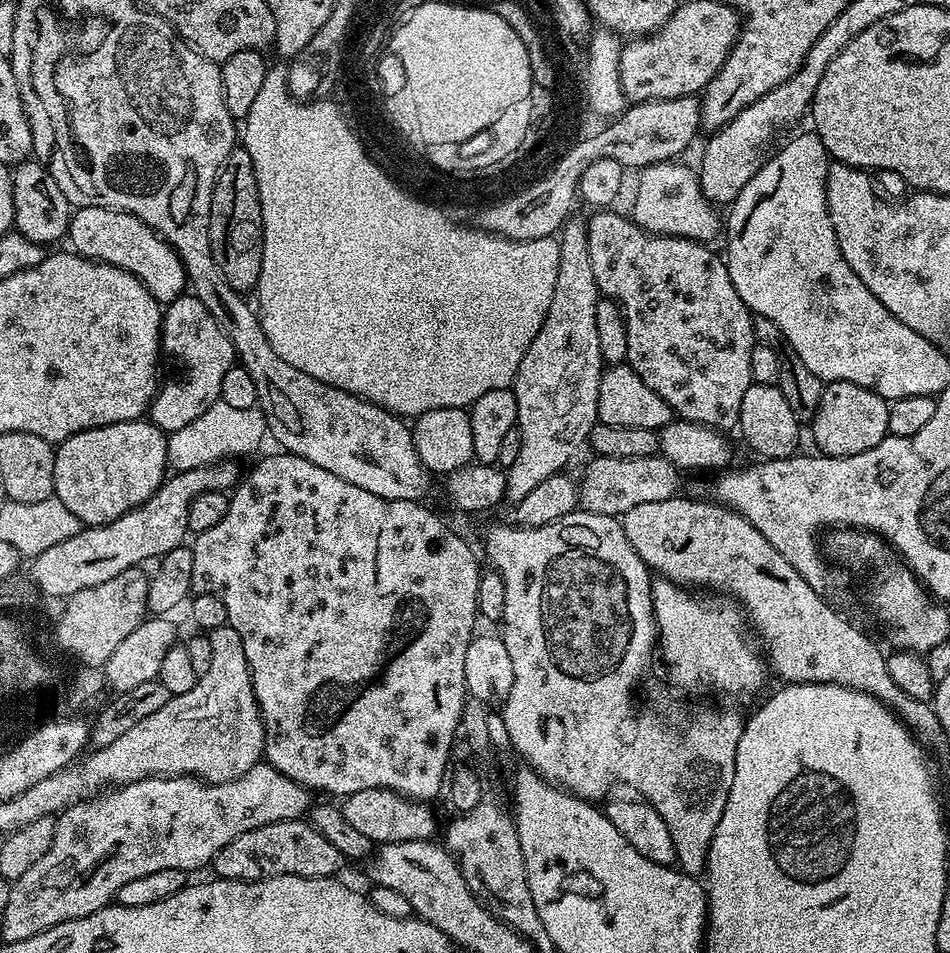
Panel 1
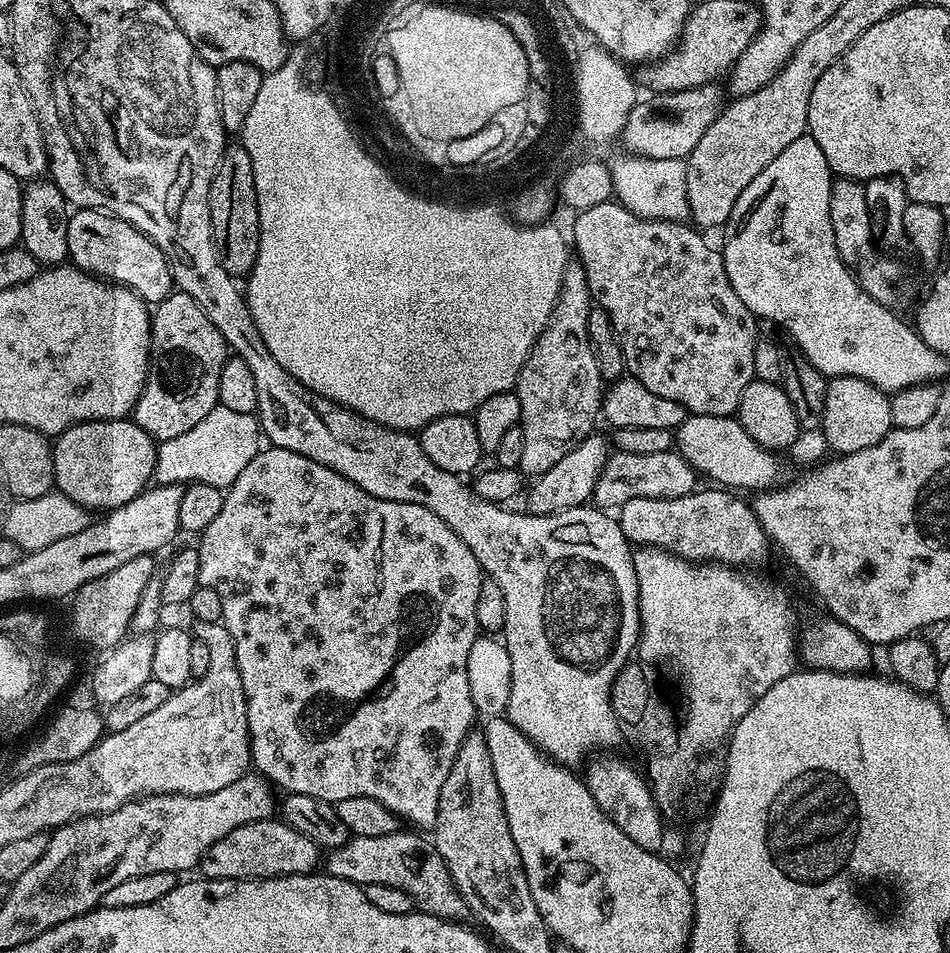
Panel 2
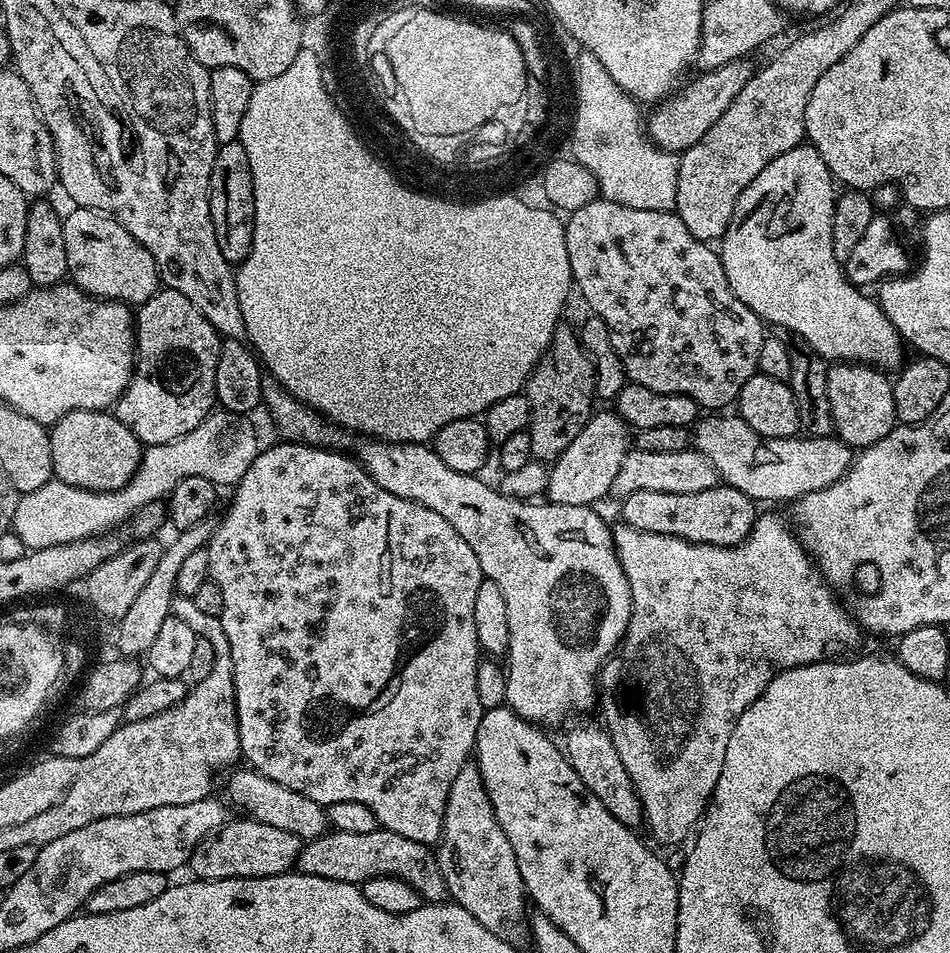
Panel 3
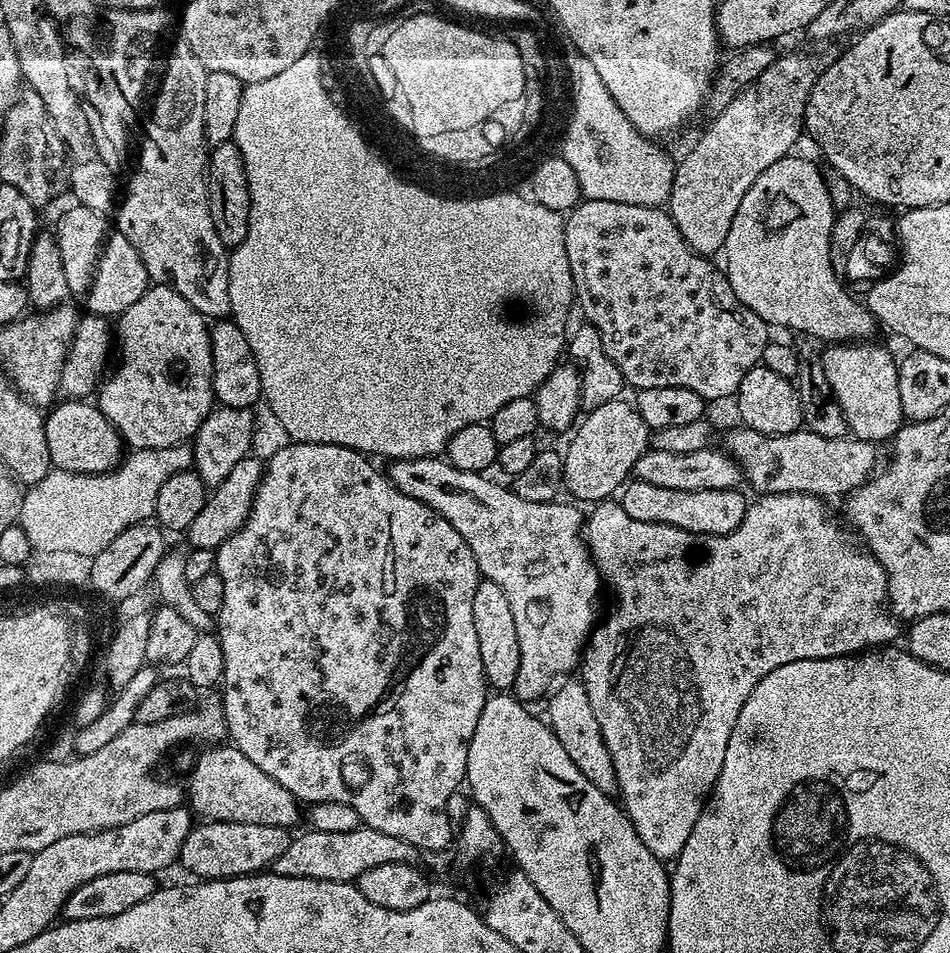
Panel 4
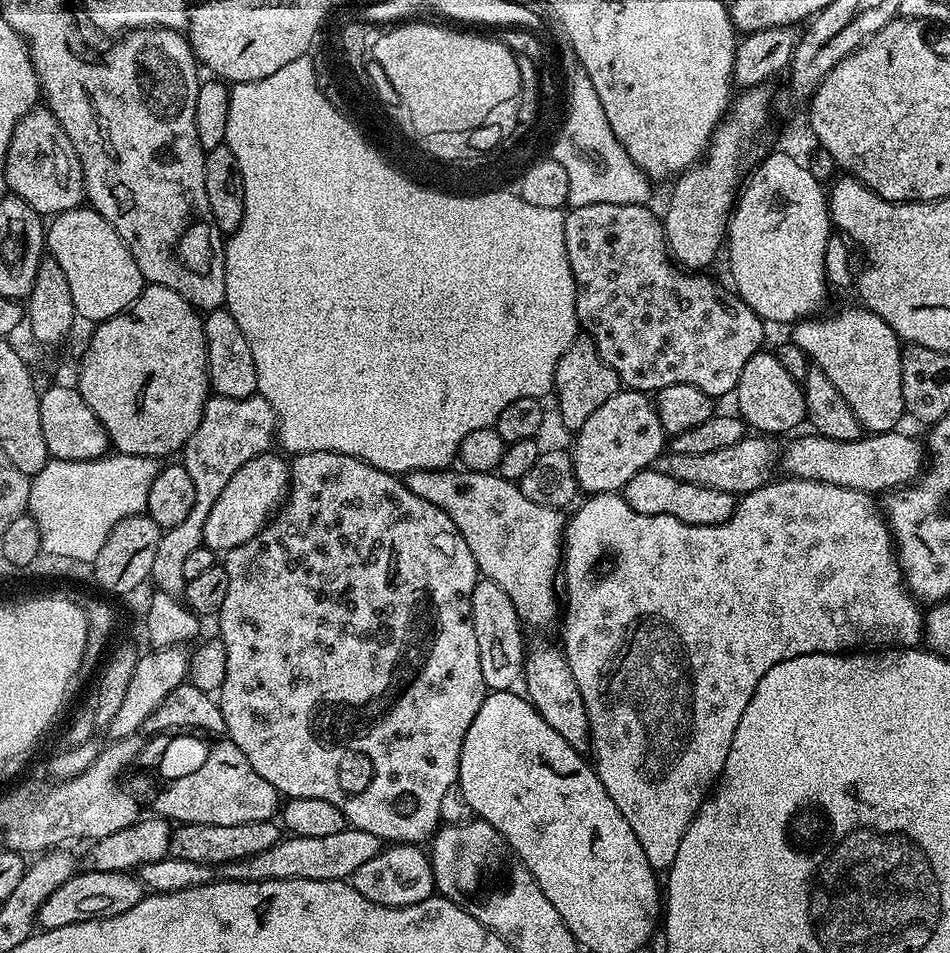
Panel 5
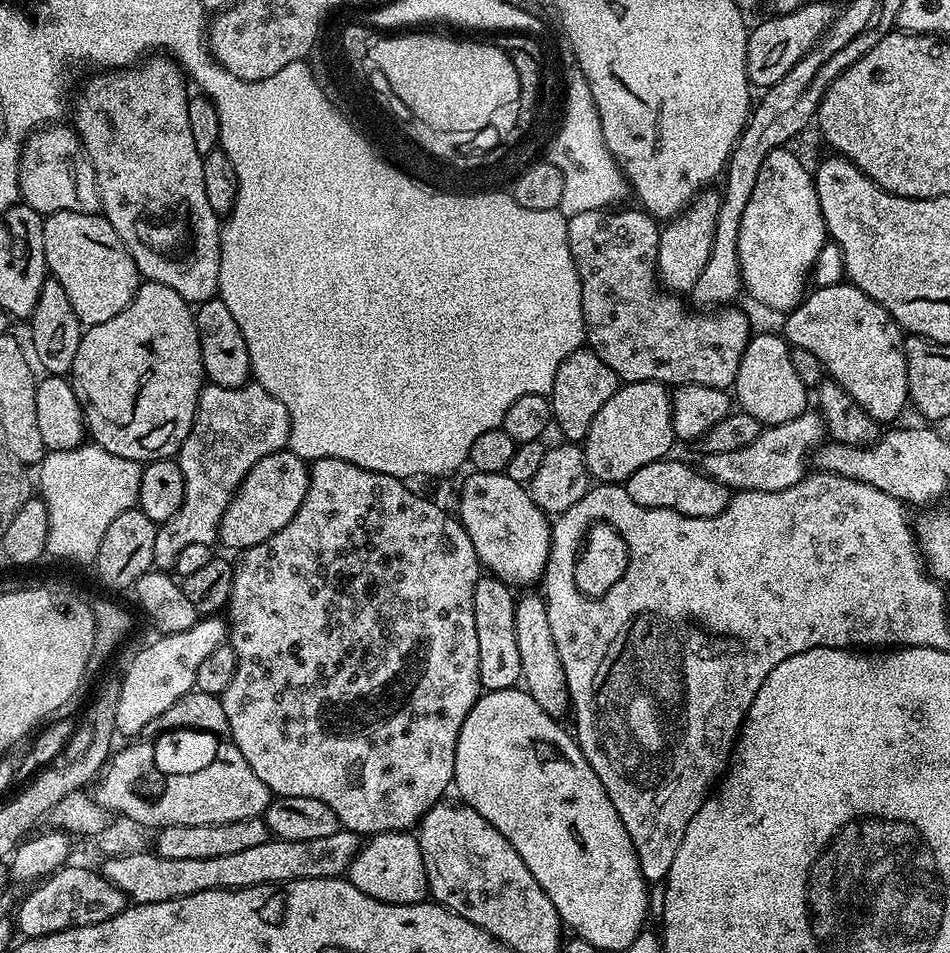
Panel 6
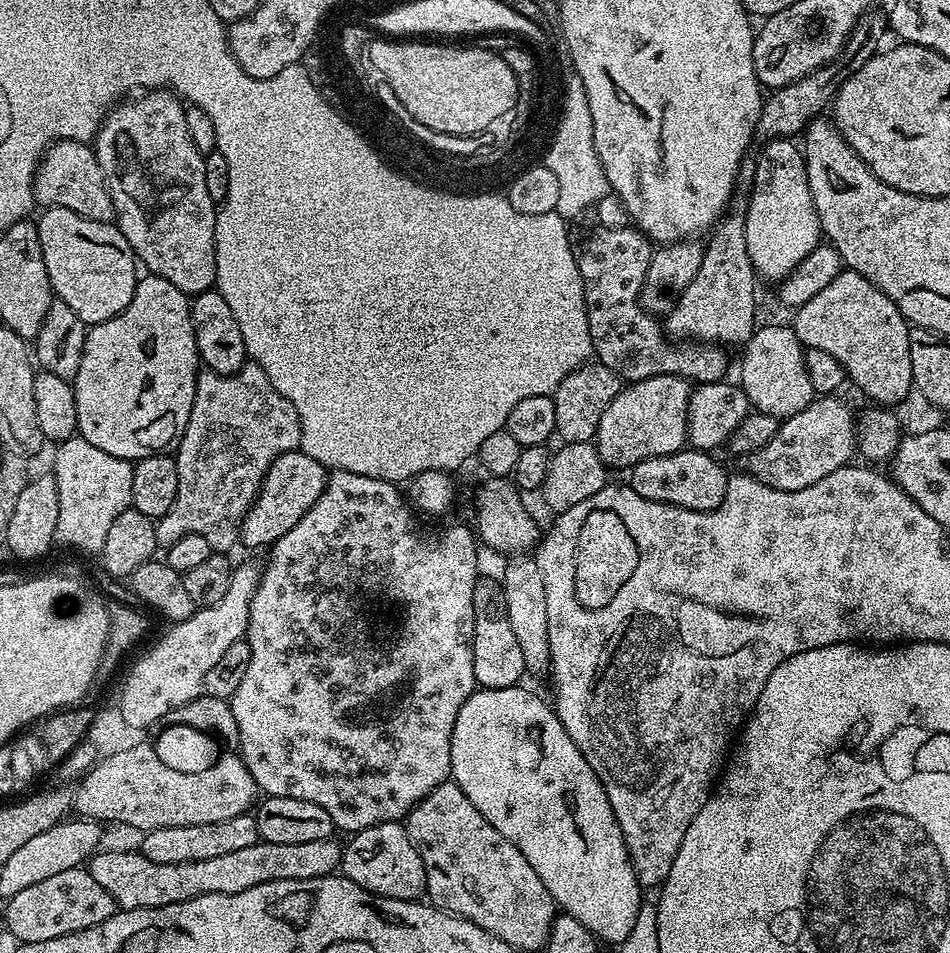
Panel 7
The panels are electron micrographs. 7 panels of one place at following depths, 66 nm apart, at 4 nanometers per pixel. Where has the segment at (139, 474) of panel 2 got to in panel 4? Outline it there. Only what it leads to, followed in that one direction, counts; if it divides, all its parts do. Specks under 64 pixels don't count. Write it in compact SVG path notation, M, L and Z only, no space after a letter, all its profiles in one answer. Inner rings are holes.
M87 399L62 400L51 405L44 417L46 447L50 450L53 469L74 474L100 476L113 471L122 459L122 441L118 430L100 412L95 403Z

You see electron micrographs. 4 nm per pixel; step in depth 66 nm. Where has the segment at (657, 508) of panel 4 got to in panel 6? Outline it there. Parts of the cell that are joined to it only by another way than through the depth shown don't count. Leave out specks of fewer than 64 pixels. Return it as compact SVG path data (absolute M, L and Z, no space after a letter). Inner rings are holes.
M672 459L655 460L650 462L650 466L642 466L642 470L634 470L634 474L630 474L630 478L622 485L630 498L634 498L638 506L665 508L694 518L714 518L722 514L730 499L729 488L710 478L699 467L691 468L680 460Z

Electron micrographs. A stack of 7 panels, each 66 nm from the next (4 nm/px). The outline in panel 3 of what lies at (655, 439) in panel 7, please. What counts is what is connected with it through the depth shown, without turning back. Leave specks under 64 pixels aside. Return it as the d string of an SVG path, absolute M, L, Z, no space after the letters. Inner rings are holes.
M615 411L599 412L589 416L578 438L574 438L574 442L562 450L558 459L551 461L546 493L551 503L562 506L596 506L604 495L607 497L611 493L614 477L630 450L630 429Z

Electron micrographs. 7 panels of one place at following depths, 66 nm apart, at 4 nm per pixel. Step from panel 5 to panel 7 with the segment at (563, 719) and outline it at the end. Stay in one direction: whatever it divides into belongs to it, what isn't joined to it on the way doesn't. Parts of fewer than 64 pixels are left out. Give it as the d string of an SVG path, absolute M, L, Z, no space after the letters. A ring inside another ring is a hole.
M512 558L504 568L502 583L506 594L506 614L514 629L518 647L522 650L525 673L540 676L551 669L550 626L546 622L546 586L542 582L542 570L535 559Z

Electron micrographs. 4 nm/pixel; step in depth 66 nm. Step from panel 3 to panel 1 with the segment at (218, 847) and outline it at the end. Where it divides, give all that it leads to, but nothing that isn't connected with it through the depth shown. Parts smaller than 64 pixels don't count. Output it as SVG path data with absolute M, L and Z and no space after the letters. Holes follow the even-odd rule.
M307 819L270 822L246 834L238 834L234 842L226 842L222 850L212 859L210 868L221 880L265 880L279 876L323 876L332 878L346 864L346 858L335 846L330 846L322 834L313 828Z

